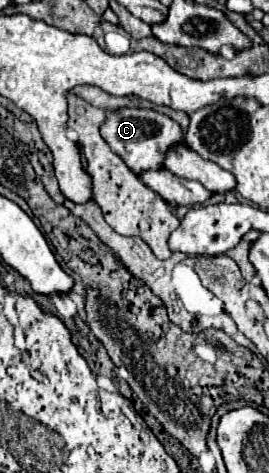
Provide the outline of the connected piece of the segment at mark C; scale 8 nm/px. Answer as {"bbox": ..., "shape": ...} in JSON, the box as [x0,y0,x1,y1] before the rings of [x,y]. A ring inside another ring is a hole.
{"bbox":[100,107,182,171],"shape":[[[124,107],[112,111],[102,127],[100,133],[104,141],[110,145],[110,149],[122,157],[122,161],[134,171],[146,171],[146,169],[160,169],[164,161],[164,151],[168,149],[168,143],[182,143],[182,131],[176,121],[170,117],[154,111],[154,109],[138,109],[138,107]]]}

